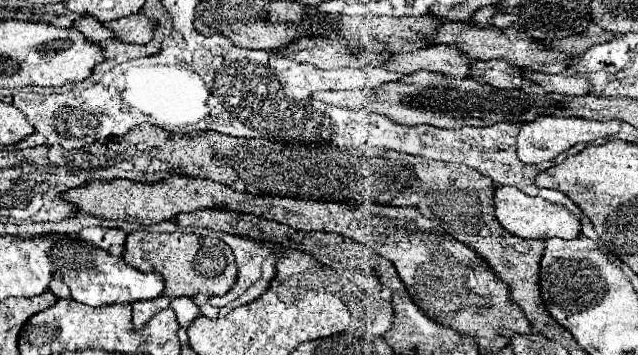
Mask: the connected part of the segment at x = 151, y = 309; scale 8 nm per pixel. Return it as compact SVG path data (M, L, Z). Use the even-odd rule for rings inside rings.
M159 298L155 300L141 300L141 302L133 302L133 324L137 328L141 328L143 324L147 324L147 320L151 316L155 316L161 310Z

